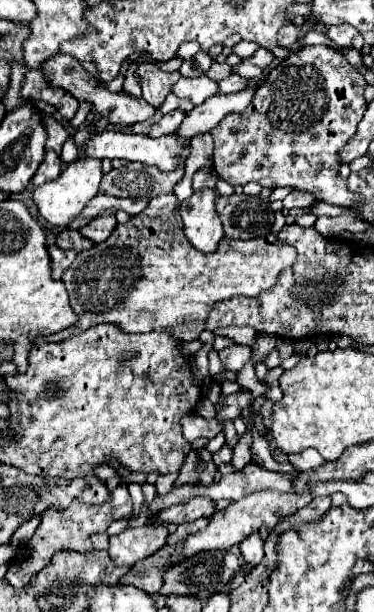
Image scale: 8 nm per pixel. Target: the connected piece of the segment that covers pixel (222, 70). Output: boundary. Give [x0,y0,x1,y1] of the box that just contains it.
[206,61,232,81]

